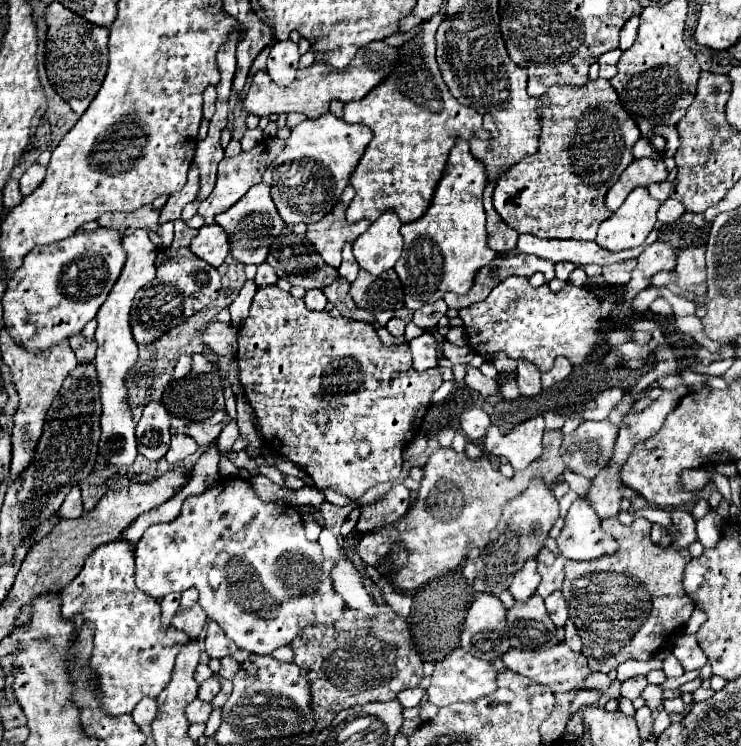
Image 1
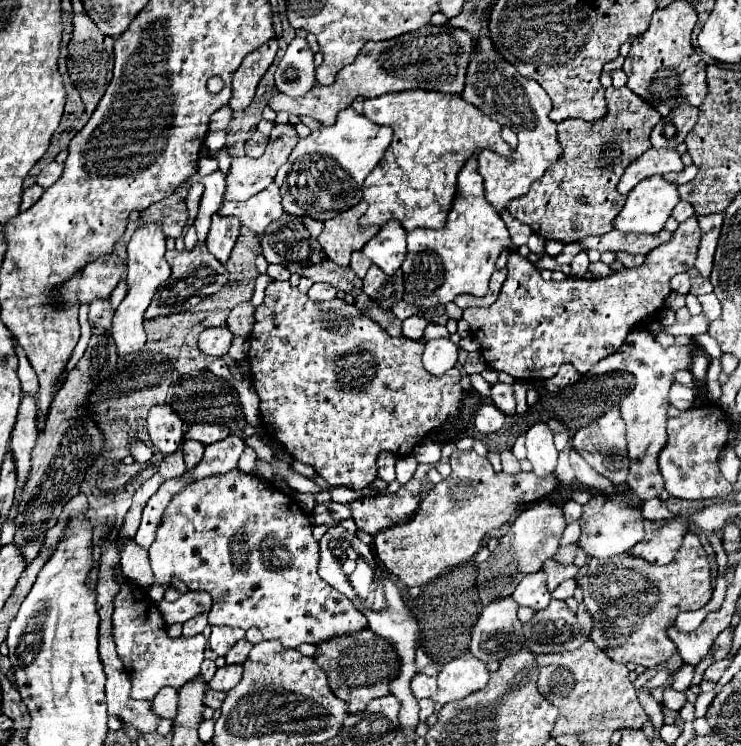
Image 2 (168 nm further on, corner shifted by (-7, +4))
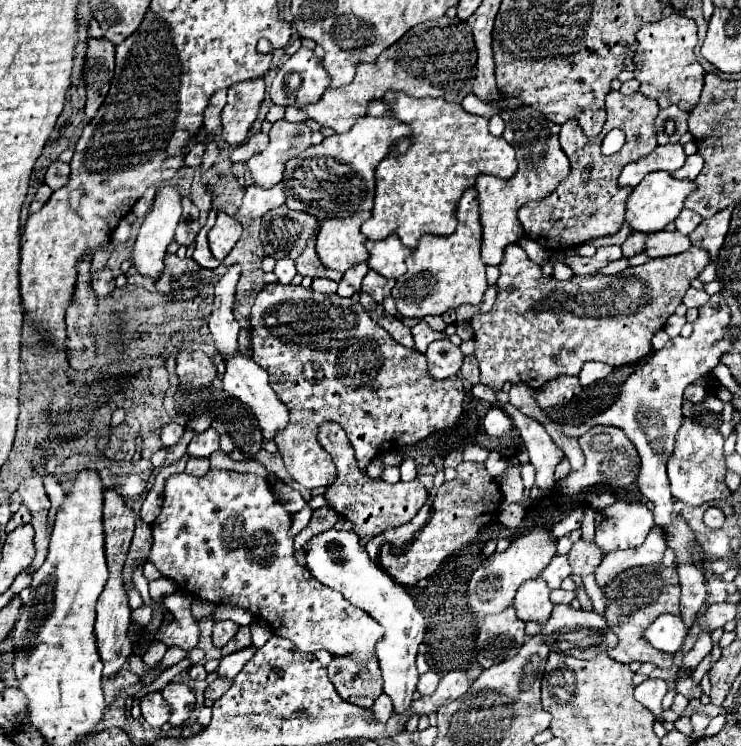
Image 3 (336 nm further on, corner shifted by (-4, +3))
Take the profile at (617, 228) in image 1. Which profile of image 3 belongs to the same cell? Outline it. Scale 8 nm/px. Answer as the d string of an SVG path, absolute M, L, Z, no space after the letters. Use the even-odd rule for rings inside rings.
M656 171L648 173L640 185L632 191L632 195L626 201L626 221L634 227L634 231L652 233L664 229L668 223L672 223L678 213L684 209L684 199L696 189L694 181L680 181L674 179L668 171Z

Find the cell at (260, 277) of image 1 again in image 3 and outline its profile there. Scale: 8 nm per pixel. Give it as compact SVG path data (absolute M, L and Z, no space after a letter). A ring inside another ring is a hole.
M282 259L276 263L276 269L274 273L278 275L278 281L280 283L290 283L296 275L296 267L294 267L294 261L292 259Z

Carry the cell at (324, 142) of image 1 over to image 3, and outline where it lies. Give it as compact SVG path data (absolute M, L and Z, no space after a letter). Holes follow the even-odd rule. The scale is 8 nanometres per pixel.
M362 117L348 133L334 133L320 145L312 145L286 163L284 191L286 205L324 221L330 217L348 217L360 211L372 211L376 191L376 167L396 147L406 153L412 145L412 129L394 117Z

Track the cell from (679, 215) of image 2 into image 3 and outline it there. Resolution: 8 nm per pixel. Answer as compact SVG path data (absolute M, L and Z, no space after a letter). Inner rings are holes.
M682 209L682 213L678 215L678 219L674 221L676 223L676 231L680 231L682 235L688 235L696 229L696 225L700 225L702 217L690 209Z

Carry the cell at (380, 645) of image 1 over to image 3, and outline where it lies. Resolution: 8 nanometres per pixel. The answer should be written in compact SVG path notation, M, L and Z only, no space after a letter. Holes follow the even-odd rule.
M334 657L328 667L328 677L338 695L354 705L372 707L376 697L382 695L382 675L376 659L358 663L348 657Z

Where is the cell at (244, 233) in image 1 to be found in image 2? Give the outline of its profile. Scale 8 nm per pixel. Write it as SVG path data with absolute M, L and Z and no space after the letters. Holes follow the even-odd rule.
M271 184L263 192L251 196L247 202L225 202L217 210L219 216L235 216L243 226L247 226L257 240L263 240L265 228L279 220L283 214L279 186Z

